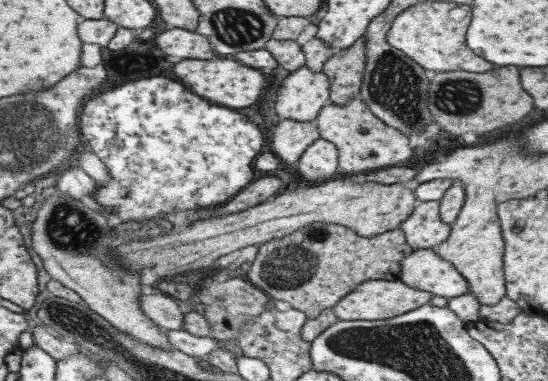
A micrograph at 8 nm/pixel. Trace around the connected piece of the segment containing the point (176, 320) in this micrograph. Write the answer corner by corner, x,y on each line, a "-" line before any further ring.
155,292
152,295
139,295
139,308
155,325
163,330
181,330
183,311
180,303
170,296

